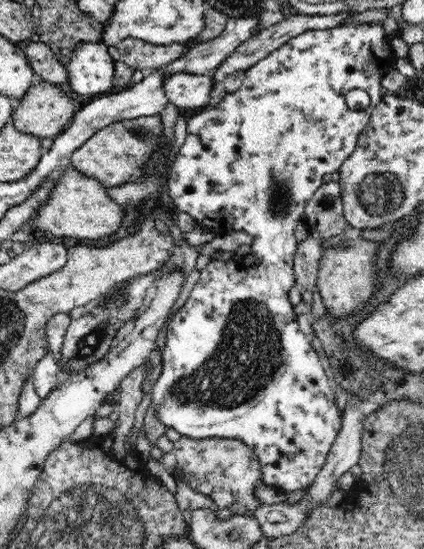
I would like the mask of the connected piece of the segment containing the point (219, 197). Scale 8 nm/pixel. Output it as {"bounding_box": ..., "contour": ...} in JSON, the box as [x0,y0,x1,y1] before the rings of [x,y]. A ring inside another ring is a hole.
{"bounding_box":[152,23,397,492],"contour":[[[355,23],[325,29],[305,31],[289,39],[283,46],[271,51],[267,57],[255,63],[244,73],[242,84],[234,92],[228,92],[215,107],[206,107],[188,118],[187,137],[185,143],[176,154],[167,177],[169,195],[177,210],[188,213],[195,219],[196,225],[207,227],[214,235],[228,231],[246,231],[253,235],[251,252],[246,256],[235,258],[231,263],[209,261],[200,271],[200,279],[191,291],[183,307],[175,312],[168,326],[167,341],[162,352],[163,369],[153,389],[152,405],[156,409],[159,421],[167,427],[173,427],[193,439],[223,438],[236,439],[249,446],[261,462],[263,484],[273,486],[283,492],[297,491],[310,487],[316,476],[325,465],[326,457],[342,426],[342,417],[333,397],[333,384],[327,379],[325,370],[319,362],[318,354],[312,346],[311,337],[299,330],[298,315],[293,312],[293,305],[287,298],[287,292],[296,285],[294,274],[294,255],[297,249],[295,226],[304,217],[305,206],[313,194],[321,187],[323,176],[332,174],[343,165],[343,162],[355,151],[359,137],[370,122],[372,111],[381,98],[381,79],[388,67],[393,66],[397,57],[391,47],[390,38],[382,23]],[[351,89],[363,89],[369,94],[370,103],[365,109],[351,109],[347,106],[345,95]]]}

